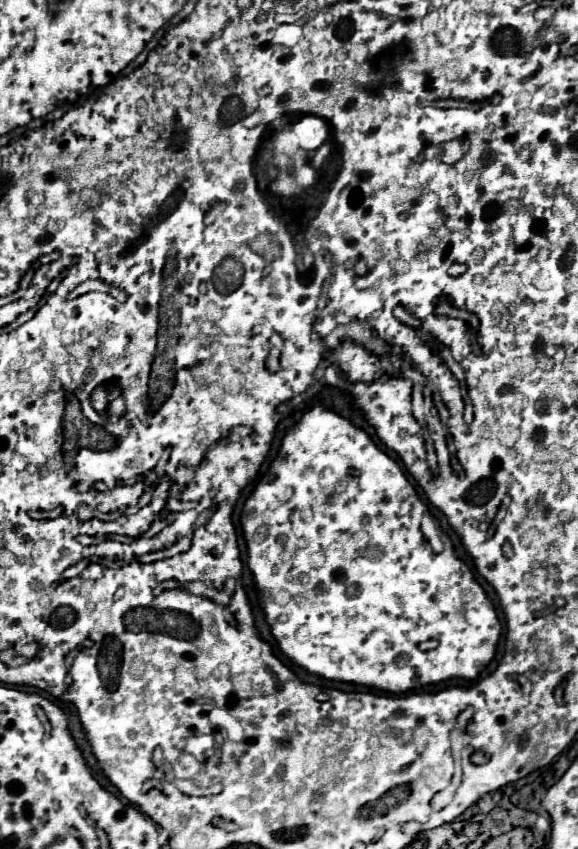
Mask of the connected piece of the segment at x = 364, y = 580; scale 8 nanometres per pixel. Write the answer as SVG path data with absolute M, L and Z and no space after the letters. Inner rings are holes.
M322 402L312 406L302 414L302 418L288 428L288 432L282 438L280 446L280 462L274 470L274 480L270 484L256 484L252 494L246 498L242 514L240 514L240 526L248 548L248 568L254 578L254 586L258 592L258 602L264 610L266 624L270 626L270 632L280 648L280 652L296 666L304 668L308 674L334 680L334 682L348 682L368 688L378 688L390 694L404 694L410 690L420 690L430 684L442 684L446 680L476 680L478 674L494 660L496 646L502 636L502 622L498 618L498 612L480 586L480 582L474 578L474 572L470 566L460 560L454 552L454 544L448 536L444 536L444 552L436 554L428 540L420 532L420 516L426 512L426 504L416 494L416 488L402 472L400 464L392 460L384 450L380 450L366 430L352 424L352 420L336 414L334 410L326 408ZM434 640L438 646L434 650L420 650L418 646L422 642Z

